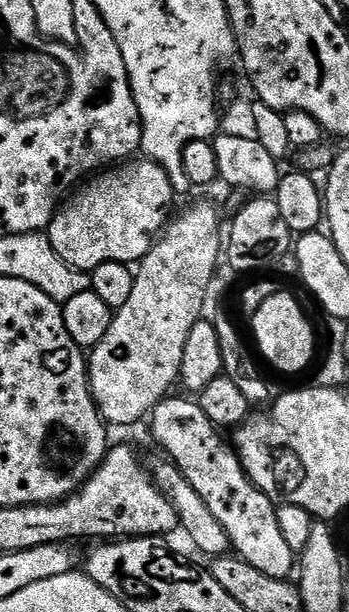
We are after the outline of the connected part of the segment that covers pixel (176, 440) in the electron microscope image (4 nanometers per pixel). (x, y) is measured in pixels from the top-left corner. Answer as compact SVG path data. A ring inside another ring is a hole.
M174 397L163 398L148 418L155 440L166 449L165 457L178 466L188 484L204 499L204 504L208 504L216 520L224 524L224 532L228 532L237 557L252 564L256 572L264 572L264 576L289 579L290 573L296 570L296 555L280 533L275 503L246 477L237 453L228 445L227 439L225 442L218 435L221 434L219 427L204 416L197 401Z

